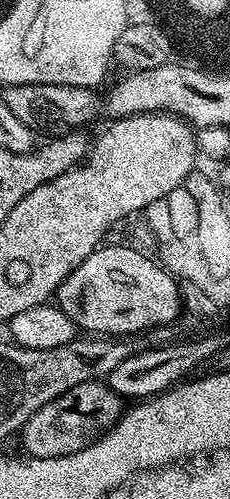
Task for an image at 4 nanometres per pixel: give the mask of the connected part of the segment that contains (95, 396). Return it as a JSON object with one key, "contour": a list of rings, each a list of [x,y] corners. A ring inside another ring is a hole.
{"contour":[[[97,379],[84,381],[84,385],[76,385],[76,389],[60,393],[60,397],[48,401],[48,405],[36,409],[36,413],[28,417],[20,432],[21,450],[35,459],[64,457],[68,453],[76,453],[95,443],[105,431],[111,431],[117,425],[123,410],[124,400],[113,391],[109,382]]]}

